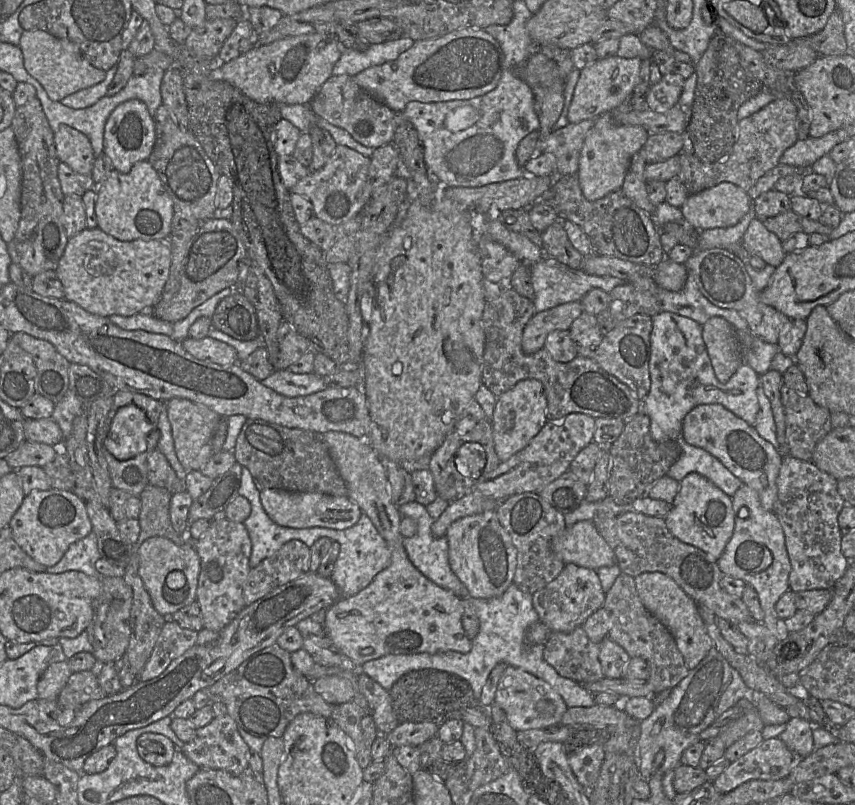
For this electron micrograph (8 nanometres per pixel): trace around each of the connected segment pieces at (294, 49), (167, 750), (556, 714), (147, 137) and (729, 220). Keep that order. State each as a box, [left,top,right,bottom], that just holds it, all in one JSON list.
[[208,33,344,104],[137,733,176,766],[494,666,568,731],[104,99,156,173],[680,182,752,231]]

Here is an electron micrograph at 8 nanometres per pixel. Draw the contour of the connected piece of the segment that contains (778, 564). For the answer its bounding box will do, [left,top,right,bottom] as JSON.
[717,483,791,641]

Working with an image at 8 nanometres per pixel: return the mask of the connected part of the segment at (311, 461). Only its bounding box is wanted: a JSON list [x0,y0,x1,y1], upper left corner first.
[233,418,347,496]

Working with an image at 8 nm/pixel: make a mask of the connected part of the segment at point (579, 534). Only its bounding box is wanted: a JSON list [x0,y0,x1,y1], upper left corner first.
[552,520,617,571]

